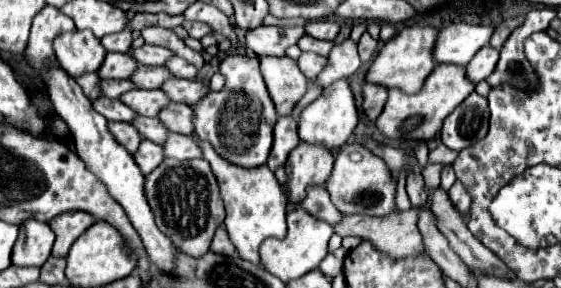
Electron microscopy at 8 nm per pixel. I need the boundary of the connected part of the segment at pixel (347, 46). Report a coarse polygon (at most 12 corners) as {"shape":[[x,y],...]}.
{"shape":[[351,37],[337,43],[315,83],[329,87],[361,65]]}

